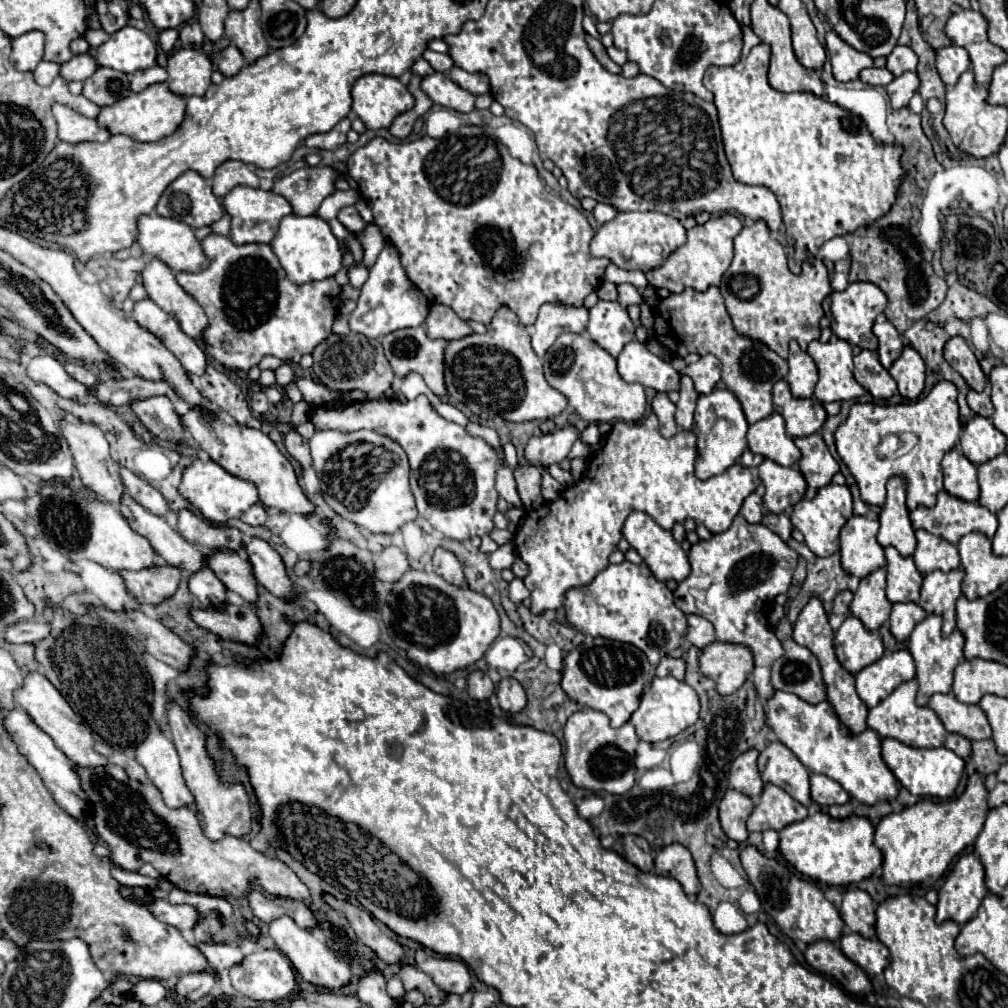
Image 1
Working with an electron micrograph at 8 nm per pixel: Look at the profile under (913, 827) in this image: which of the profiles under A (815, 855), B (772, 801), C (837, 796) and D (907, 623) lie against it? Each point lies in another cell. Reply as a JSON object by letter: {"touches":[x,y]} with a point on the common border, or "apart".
{"A":{"touches":[877,846]},"B":"apart","C":"apart","D":"apart"}

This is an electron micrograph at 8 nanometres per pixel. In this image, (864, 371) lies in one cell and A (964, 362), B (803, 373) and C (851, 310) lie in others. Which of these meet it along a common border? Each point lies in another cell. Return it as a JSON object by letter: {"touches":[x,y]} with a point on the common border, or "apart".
{"A":"apart","B":"apart","C":{"touches":[869,349]}}

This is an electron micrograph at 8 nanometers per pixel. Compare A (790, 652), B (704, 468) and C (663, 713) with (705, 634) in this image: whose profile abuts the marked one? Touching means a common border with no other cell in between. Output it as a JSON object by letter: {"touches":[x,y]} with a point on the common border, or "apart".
{"A":"apart","B":"apart","C":"apart"}

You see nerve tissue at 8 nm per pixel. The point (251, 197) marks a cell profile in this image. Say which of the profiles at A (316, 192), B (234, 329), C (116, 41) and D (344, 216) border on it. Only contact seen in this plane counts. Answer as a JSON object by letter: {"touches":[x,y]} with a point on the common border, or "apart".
{"A":{"touches":[283,197]},"B":{"touches":[246,243]},"C":"apart","D":"apart"}

